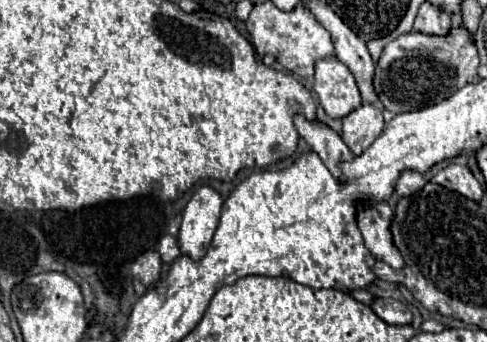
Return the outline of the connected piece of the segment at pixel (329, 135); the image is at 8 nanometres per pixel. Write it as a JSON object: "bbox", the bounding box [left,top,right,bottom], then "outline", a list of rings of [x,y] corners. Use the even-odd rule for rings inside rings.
{"bbox":[294,114,354,178],"outline":[[[294,114],[294,124],[298,134],[308,142],[308,146],[322,158],[326,168],[340,178],[338,164],[344,160],[354,158],[348,146],[342,142],[338,132],[334,132],[330,126],[326,126],[320,120],[306,120],[302,114]]]}

